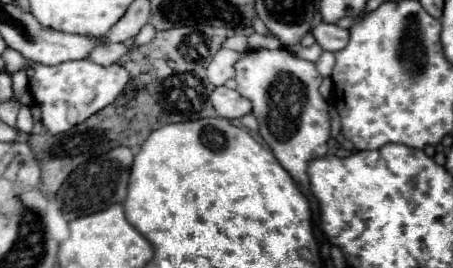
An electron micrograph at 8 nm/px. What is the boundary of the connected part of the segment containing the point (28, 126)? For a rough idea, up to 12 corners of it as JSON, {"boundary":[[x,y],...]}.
{"boundary":[[22,105],[18,113],[18,131],[32,131],[30,107]]}

